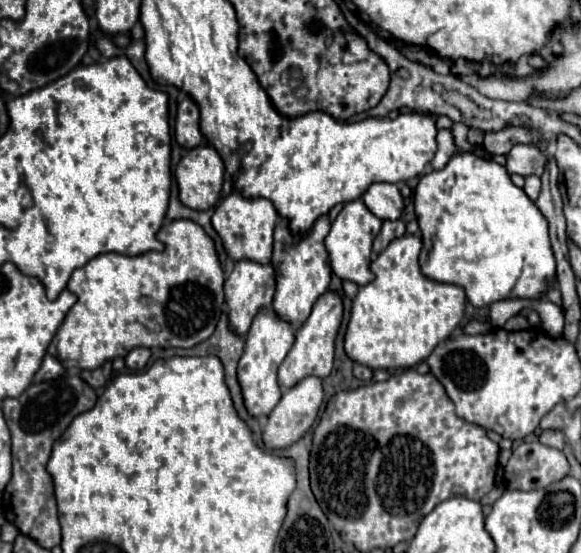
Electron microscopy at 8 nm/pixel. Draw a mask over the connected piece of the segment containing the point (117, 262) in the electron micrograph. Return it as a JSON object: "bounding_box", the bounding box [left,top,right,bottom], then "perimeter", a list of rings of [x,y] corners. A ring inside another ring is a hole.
{"bounding_box":[48,220,224,370],"perimeter":[[[192,220],[166,222],[158,240],[168,246],[168,254],[176,256],[176,262],[170,260],[170,270],[164,274],[152,274],[152,268],[160,270],[158,266],[164,262],[164,254],[158,252],[136,258],[100,254],[72,274],[68,290],[78,296],[78,302],[58,328],[48,348],[50,356],[66,368],[94,370],[106,360],[126,356],[136,346],[192,348],[214,334],[224,304],[224,272],[214,240]]]}

